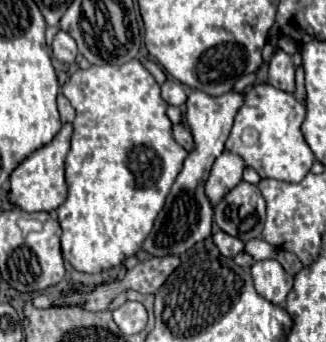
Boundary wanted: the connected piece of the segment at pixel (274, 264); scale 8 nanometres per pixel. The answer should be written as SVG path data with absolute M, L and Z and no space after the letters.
M277 260L255 262L251 266L251 276L253 276L257 292L265 300L277 306L285 306L285 298L289 290L293 288L293 276L287 274Z

